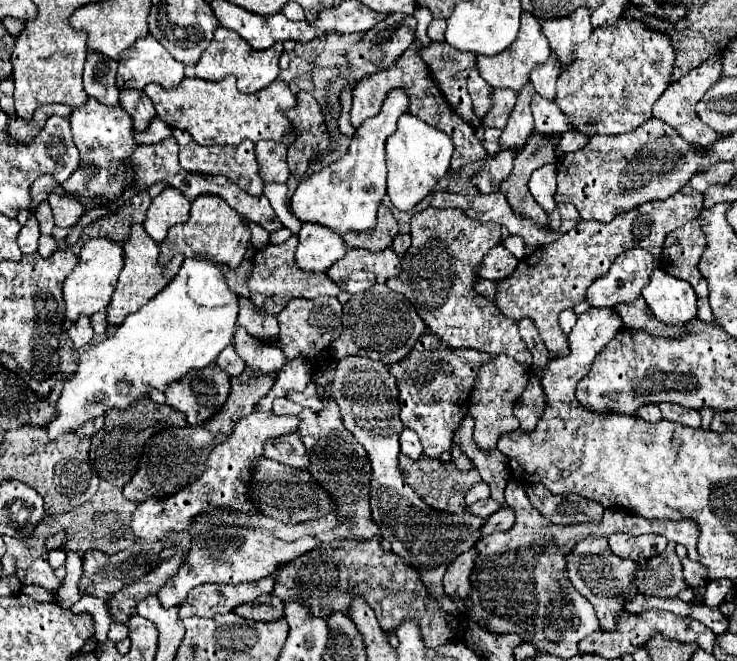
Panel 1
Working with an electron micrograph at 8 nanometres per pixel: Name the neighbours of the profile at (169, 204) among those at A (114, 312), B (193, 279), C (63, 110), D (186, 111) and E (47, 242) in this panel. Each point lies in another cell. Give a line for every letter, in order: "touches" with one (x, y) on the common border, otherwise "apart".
A: touches (148, 234)
B: apart
C: apart
D: apart
E: apart

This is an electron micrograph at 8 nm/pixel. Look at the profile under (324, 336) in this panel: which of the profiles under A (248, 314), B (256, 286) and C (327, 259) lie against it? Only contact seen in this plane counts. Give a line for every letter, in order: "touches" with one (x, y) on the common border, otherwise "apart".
A: touches (278, 326)
B: touches (304, 297)
C: apart

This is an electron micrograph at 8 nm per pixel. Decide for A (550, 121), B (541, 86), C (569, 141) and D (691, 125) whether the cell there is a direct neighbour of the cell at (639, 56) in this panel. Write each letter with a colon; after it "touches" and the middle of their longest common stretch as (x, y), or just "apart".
A: touches (563, 113)
B: touches (555, 83)
C: touches (580, 132)
D: touches (659, 98)

